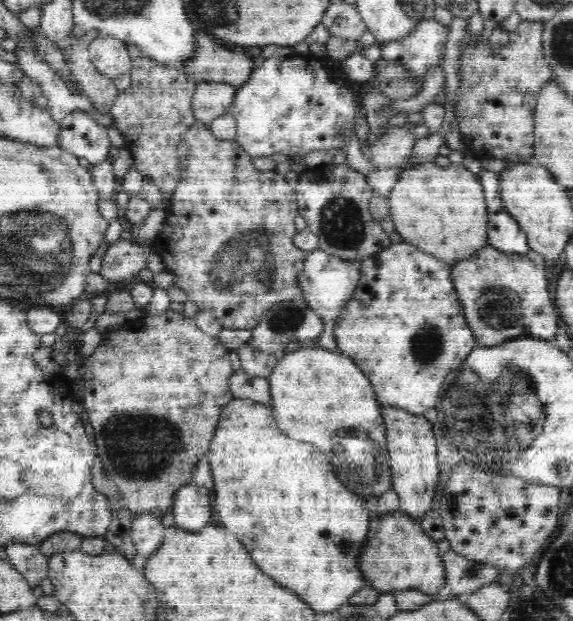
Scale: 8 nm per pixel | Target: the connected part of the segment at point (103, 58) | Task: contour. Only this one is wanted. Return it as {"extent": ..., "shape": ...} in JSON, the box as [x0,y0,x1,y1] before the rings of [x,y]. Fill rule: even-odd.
{"extent":[87,35,132,79],"shape":[[[111,35],[99,36],[89,42],[87,52],[100,74],[114,79],[132,69],[132,61],[125,43]]]}

